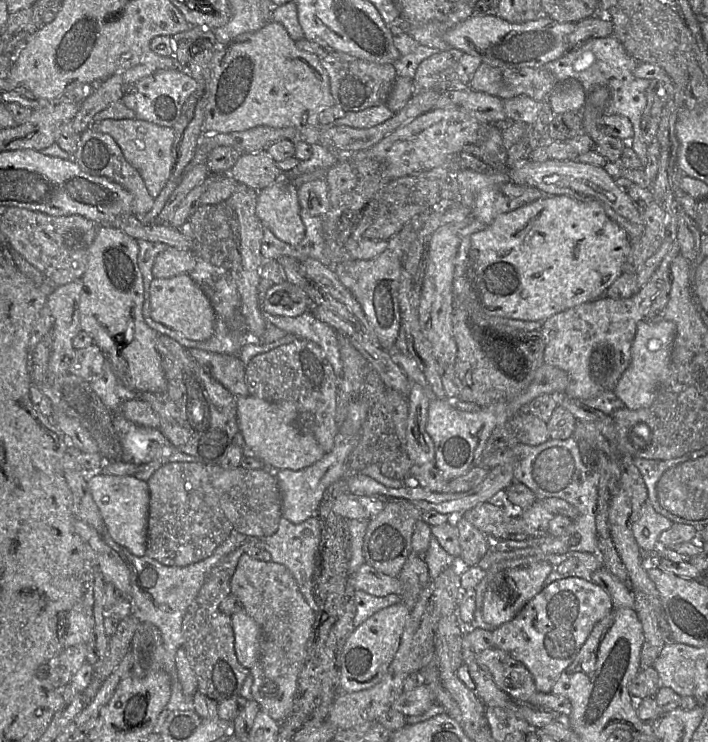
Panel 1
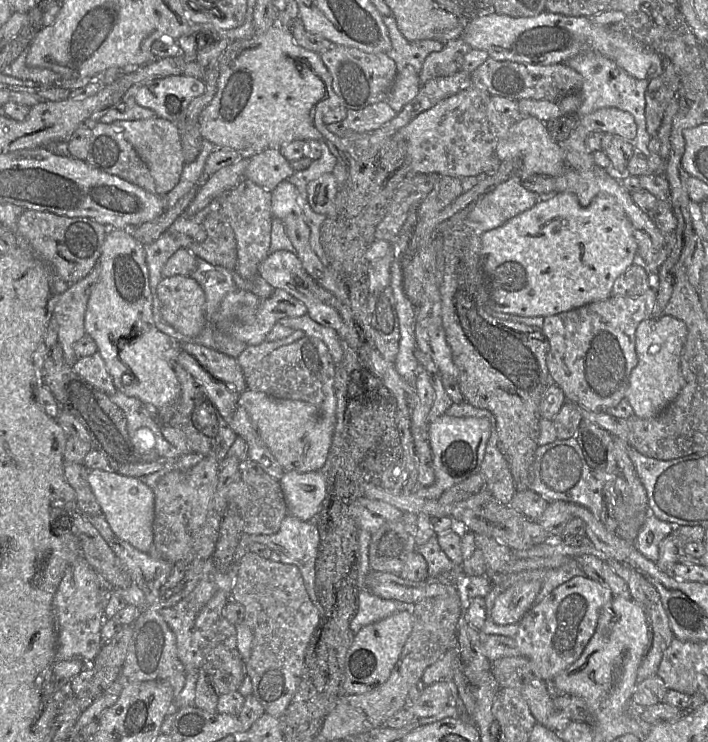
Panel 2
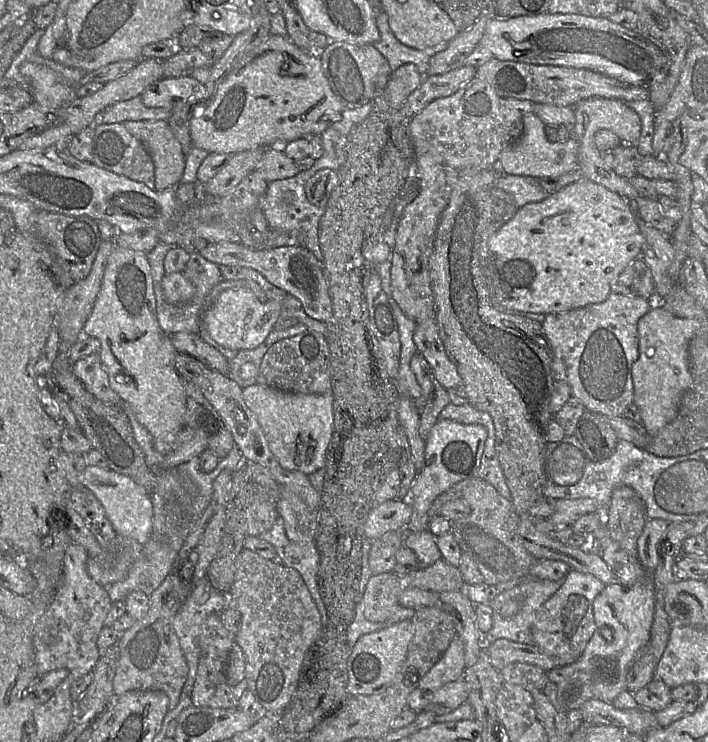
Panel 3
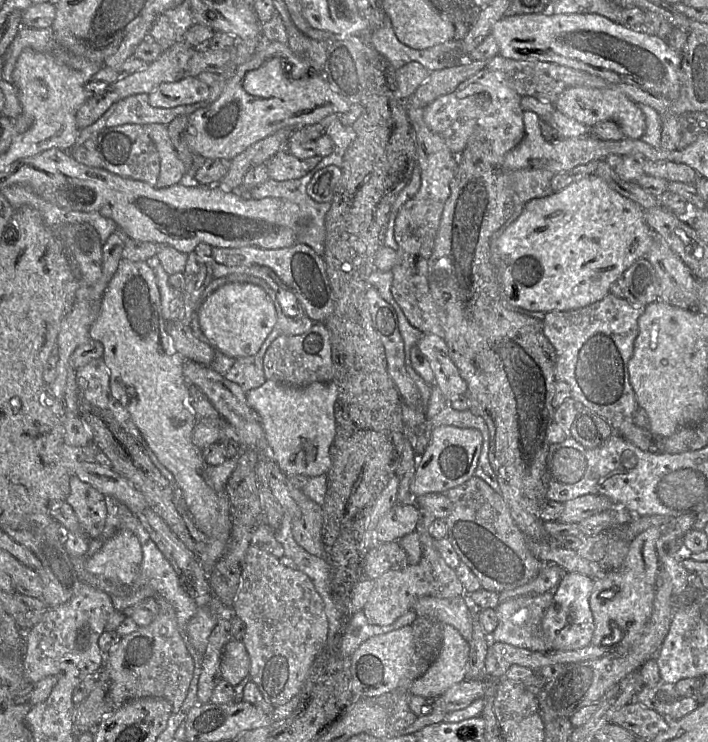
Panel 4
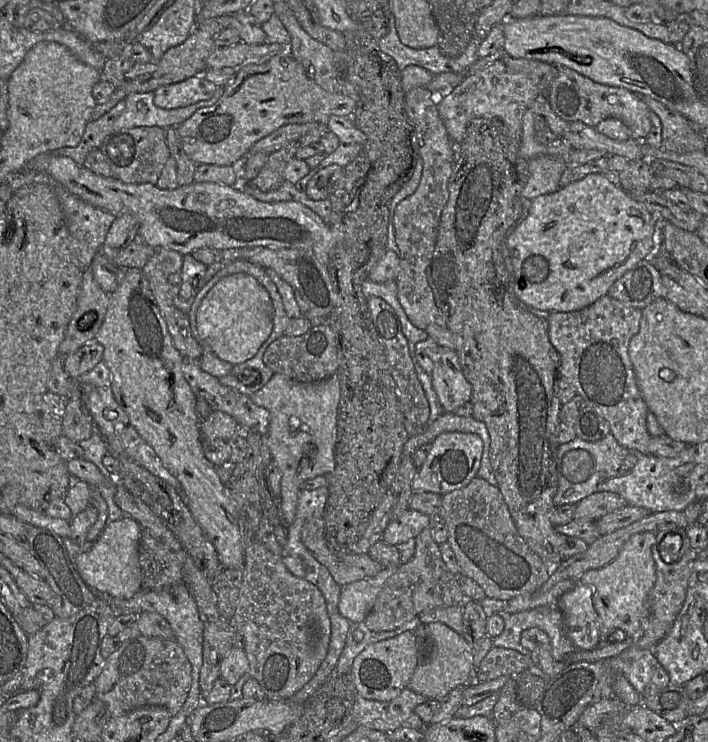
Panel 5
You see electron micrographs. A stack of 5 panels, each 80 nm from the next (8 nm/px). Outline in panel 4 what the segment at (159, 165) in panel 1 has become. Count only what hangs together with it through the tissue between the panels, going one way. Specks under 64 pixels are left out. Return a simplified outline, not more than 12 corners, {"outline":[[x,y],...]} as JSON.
{"outline":[[164,124],[143,125],[160,156],[156,187],[181,183],[186,166]]}

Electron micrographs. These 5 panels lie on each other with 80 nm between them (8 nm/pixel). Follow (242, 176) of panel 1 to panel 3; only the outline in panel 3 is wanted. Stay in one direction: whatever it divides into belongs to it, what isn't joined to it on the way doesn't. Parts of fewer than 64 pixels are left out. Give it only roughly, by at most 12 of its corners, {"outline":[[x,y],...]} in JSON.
{"outline":[[281,146],[266,148],[255,171],[267,183],[299,173]]}

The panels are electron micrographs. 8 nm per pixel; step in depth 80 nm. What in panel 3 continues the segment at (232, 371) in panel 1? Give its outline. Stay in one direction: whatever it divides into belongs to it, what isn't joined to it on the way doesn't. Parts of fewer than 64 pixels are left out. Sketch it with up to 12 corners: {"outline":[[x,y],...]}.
{"outline":[[177,332],[170,339],[190,355],[227,376],[228,360],[198,333]]}

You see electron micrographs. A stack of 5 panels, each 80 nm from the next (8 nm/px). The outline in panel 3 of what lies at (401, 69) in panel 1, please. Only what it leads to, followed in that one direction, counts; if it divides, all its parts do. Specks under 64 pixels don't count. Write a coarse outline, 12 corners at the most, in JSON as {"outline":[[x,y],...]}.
{"outline":[[377,11],[380,37],[373,45],[392,71],[413,63],[426,76],[430,58],[448,47],[441,42],[423,50],[395,37],[384,11]]}

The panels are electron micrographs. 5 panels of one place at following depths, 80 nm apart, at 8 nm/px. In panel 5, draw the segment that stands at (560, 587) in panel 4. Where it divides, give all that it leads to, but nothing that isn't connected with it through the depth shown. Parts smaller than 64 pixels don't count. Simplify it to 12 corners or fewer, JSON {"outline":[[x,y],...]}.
{"outline":[[576,582],[558,608],[578,650],[599,643],[591,586]]}

